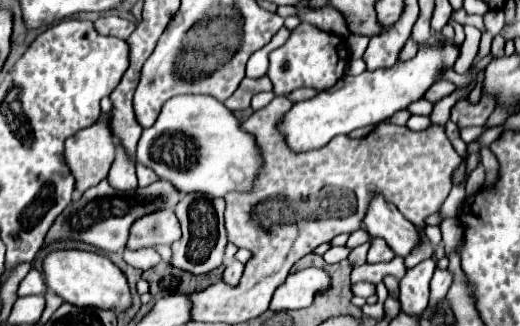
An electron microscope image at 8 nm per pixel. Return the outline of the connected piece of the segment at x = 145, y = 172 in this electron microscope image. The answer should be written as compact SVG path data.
M143 164L137 166L137 178L139 178L139 186L149 186L151 182L157 182L159 180L157 174L151 168L143 166Z

